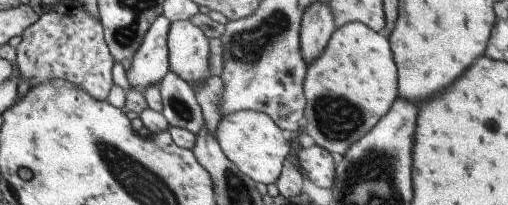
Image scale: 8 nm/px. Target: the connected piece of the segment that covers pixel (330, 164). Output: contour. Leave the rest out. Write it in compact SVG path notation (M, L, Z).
M318 145L301 148L298 151L298 162L302 174L320 188L331 188L335 179L335 165L332 153Z

